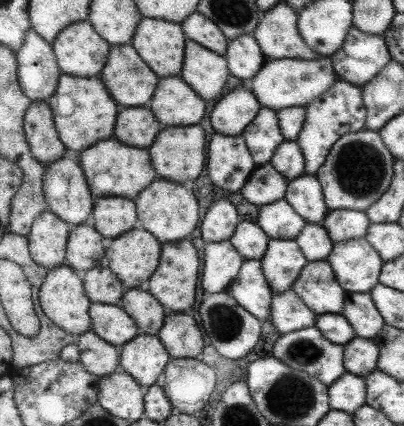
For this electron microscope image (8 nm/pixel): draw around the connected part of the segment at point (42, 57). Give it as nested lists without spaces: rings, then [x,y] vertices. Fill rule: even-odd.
[[[26,31],[26,39],[16,53],[18,83],[24,95],[32,100],[44,100],[54,94],[61,72],[50,44],[36,34]]]

